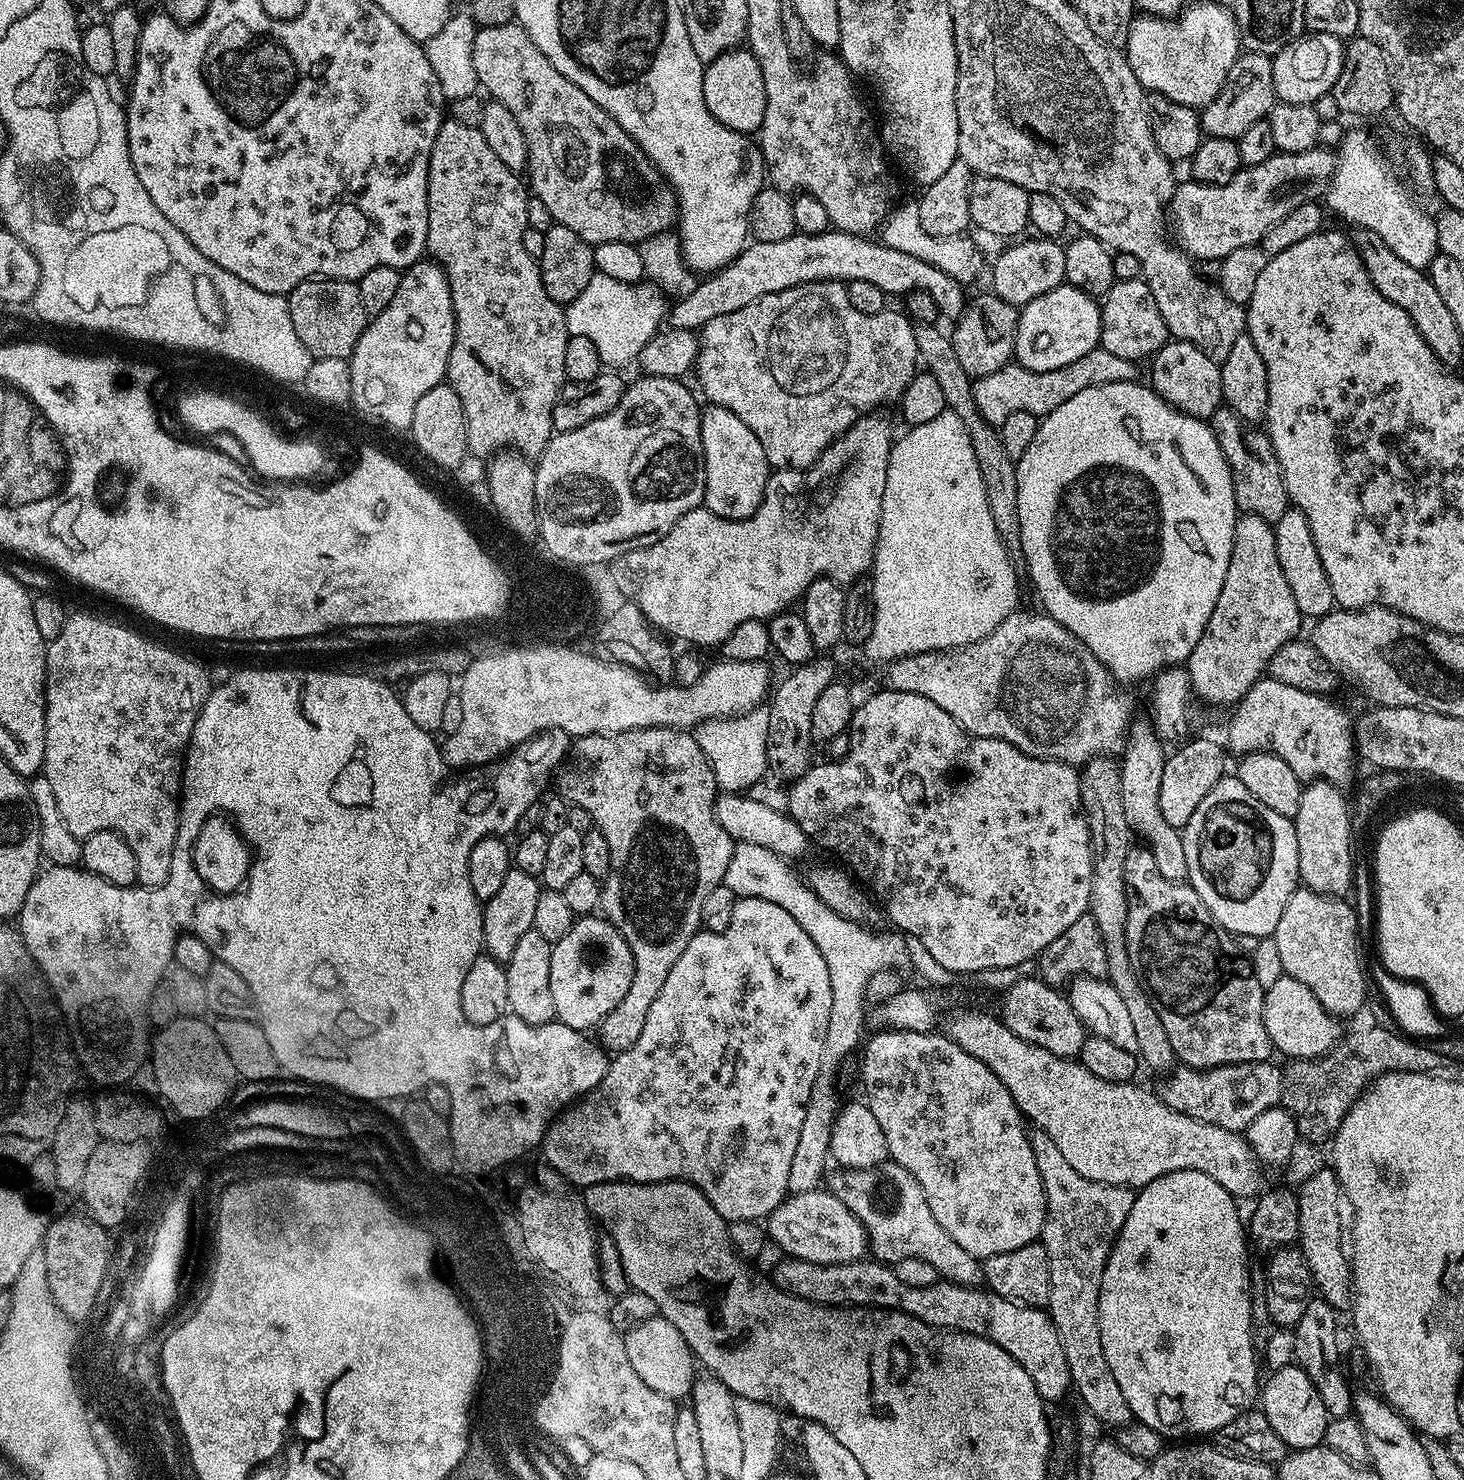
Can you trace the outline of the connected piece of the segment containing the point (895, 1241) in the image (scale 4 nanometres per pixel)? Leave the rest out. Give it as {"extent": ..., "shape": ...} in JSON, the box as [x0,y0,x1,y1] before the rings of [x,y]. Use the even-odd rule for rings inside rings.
{"extent":[826,1162,981,1288],"shape":[[[885,1162],[878,1168],[840,1168],[827,1177],[826,1184],[862,1222],[868,1235],[868,1247],[875,1259],[891,1266],[902,1262],[902,1258],[922,1258],[951,1284],[970,1288],[981,1283],[981,1261],[962,1250],[962,1246],[938,1226],[926,1202],[926,1194],[922,1194],[922,1186],[918,1186],[918,1178],[900,1163]]]}

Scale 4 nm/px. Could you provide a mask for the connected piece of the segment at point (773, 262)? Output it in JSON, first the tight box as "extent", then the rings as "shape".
{"extent":[666,230,966,330],"shape":[[[839,230],[822,234],[797,232],[795,236],[782,238],[782,242],[757,240],[749,243],[740,257],[731,260],[720,271],[705,275],[690,294],[679,297],[673,303],[676,305],[667,309],[666,324],[670,328],[699,330],[706,326],[706,322],[722,318],[722,314],[734,314],[734,310],[742,310],[742,306],[750,306],[750,302],[758,302],[758,298],[766,298],[766,294],[778,294],[778,290],[790,290],[794,286],[817,284],[823,280],[870,282],[892,298],[922,290],[934,298],[934,304],[944,318],[959,318],[966,303],[965,285],[938,270],[938,266],[930,266],[930,262],[922,262],[922,258],[894,250],[879,239]]]}

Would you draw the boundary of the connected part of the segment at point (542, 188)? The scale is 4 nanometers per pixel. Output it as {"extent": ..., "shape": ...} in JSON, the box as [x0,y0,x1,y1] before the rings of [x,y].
{"extent":[474,22,678,245],"shape":[[[519,22],[506,26],[477,27],[474,38],[474,70],[481,89],[485,88],[491,99],[497,100],[522,126],[526,137],[528,167],[526,184],[531,195],[548,207],[553,221],[578,234],[587,244],[626,242],[640,245],[646,238],[667,232],[677,223],[678,205],[671,184],[652,165],[652,160],[618,126],[618,122],[590,94],[585,94],[566,74],[558,69],[534,46],[530,34]]]}

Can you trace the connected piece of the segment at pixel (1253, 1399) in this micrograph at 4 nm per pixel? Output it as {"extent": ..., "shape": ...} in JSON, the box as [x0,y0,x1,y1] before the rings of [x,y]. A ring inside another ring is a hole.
{"extent":[1098,1170,1258,1438],"shape":[[[1174,1170],[1170,1174],[1162,1174],[1162,1178],[1154,1178],[1154,1182],[1144,1185],[1136,1192],[1134,1206],[1130,1206],[1130,1214],[1126,1214],[1126,1222],[1122,1222],[1122,1230],[1116,1235],[1116,1241],[1112,1243],[1112,1253],[1109,1254],[1106,1266],[1102,1270],[1102,1286],[1098,1294],[1098,1330],[1102,1334],[1102,1350],[1106,1353],[1110,1374],[1114,1374],[1133,1417],[1165,1438],[1207,1437],[1222,1426],[1234,1422],[1242,1413],[1249,1411],[1258,1400],[1258,1352],[1252,1346],[1250,1326],[1250,1244],[1246,1239],[1245,1221],[1242,1216],[1240,1220],[1236,1204],[1237,1197],[1222,1190],[1222,1186],[1218,1186],[1218,1182],[1210,1178],[1210,1174],[1202,1174],[1198,1170]]]}

